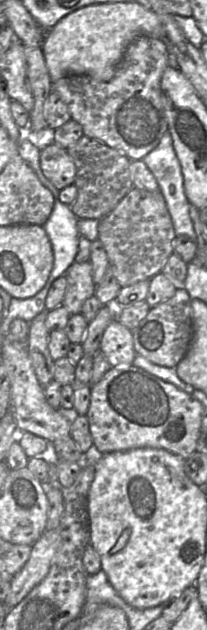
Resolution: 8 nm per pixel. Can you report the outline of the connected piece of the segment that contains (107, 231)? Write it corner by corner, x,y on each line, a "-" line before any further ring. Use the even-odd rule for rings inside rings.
133,187
118,205
99,221
98,239
103,243
120,286
150,280
162,272
174,253
176,237
172,218
161,191

